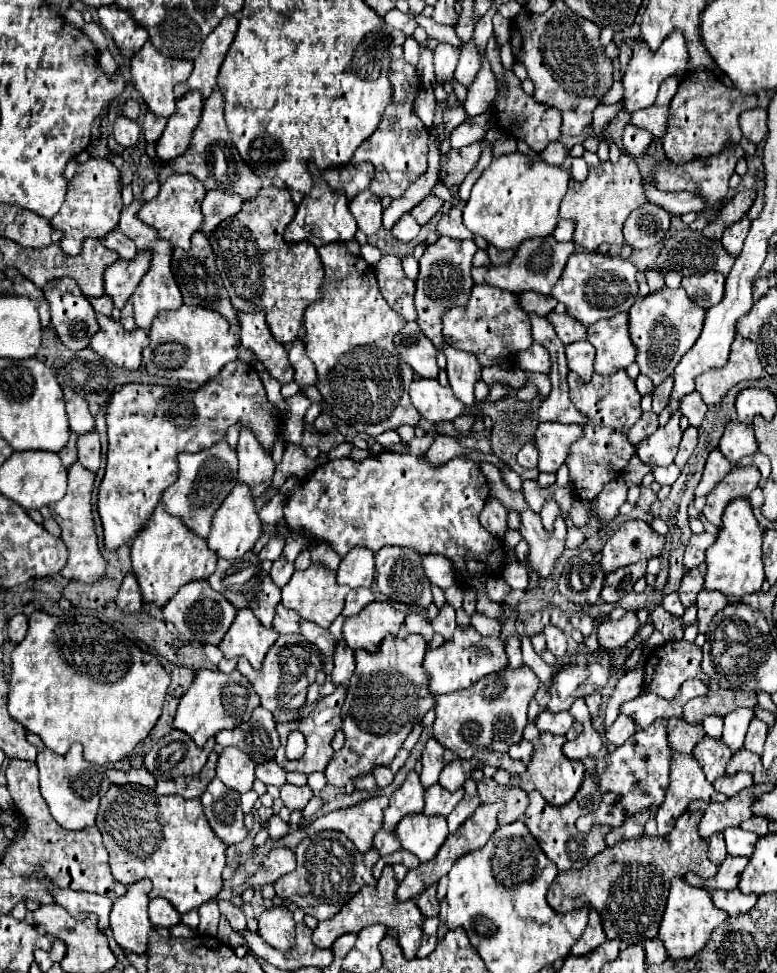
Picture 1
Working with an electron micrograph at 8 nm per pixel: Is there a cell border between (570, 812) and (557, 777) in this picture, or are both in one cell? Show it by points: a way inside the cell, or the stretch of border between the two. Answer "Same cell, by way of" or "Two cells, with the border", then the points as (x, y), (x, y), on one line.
Two cells, with the border (528, 794), (531, 791), (537, 790), (547, 800), (547, 803), (556, 806), (560, 806), (560, 804), (565, 805), (577, 794), (586, 773)

